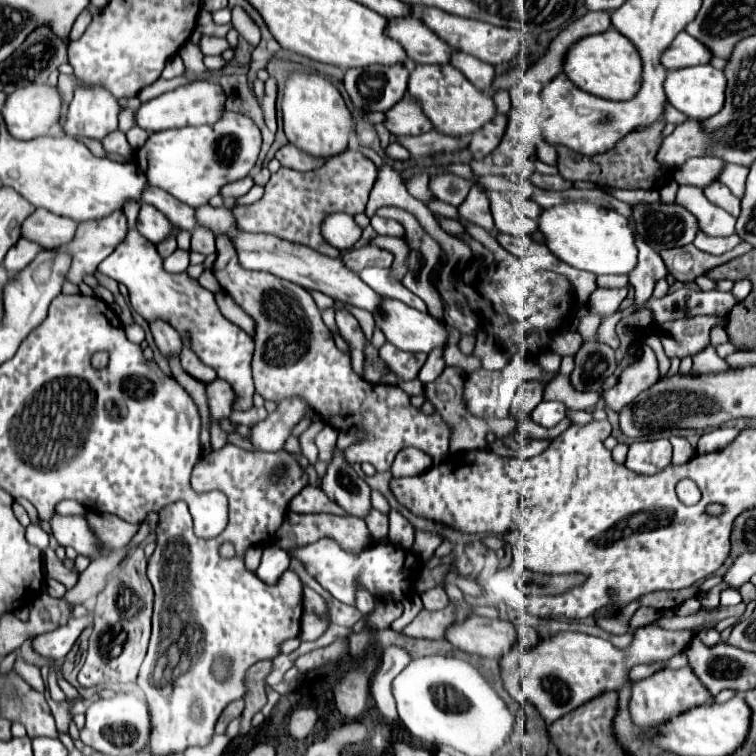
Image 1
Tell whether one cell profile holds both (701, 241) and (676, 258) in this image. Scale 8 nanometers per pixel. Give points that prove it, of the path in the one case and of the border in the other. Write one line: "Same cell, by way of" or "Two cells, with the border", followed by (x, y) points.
Two cells, with the border (692, 244), (705, 253), (719, 256), (738, 247), (742, 240)

